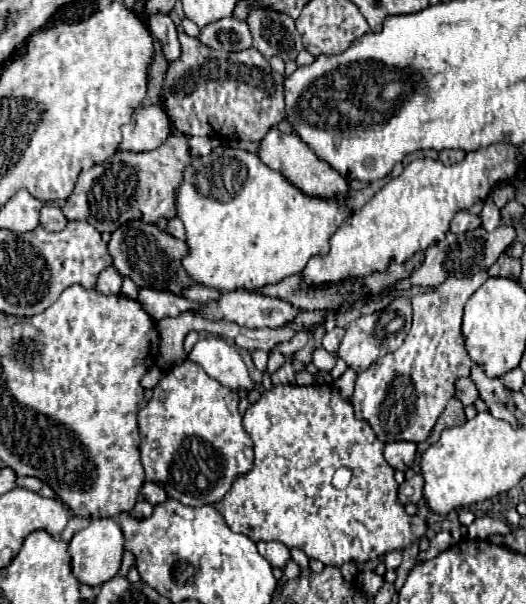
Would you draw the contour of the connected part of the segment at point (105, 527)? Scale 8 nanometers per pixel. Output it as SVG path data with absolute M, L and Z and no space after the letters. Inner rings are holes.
M112 518L92 520L84 530L76 532L74 538L70 540L68 554L70 554L72 574L78 578L80 584L88 584L88 586L96 588L118 574L120 562L122 562L122 552L124 552L124 536L122 536L120 524Z

